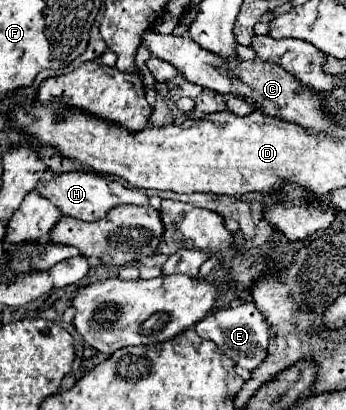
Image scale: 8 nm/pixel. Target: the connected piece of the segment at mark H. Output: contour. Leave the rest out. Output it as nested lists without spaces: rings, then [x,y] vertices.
[[[90,171],[56,175],[50,183],[40,185],[38,191],[50,203],[54,203],[64,215],[76,217],[76,219],[82,219],[82,221],[100,221],[108,215],[108,211],[112,207],[118,207],[118,205],[148,205],[148,197],[142,191],[124,187],[116,179],[110,179],[110,177],[98,175],[98,173],[90,173]]]

